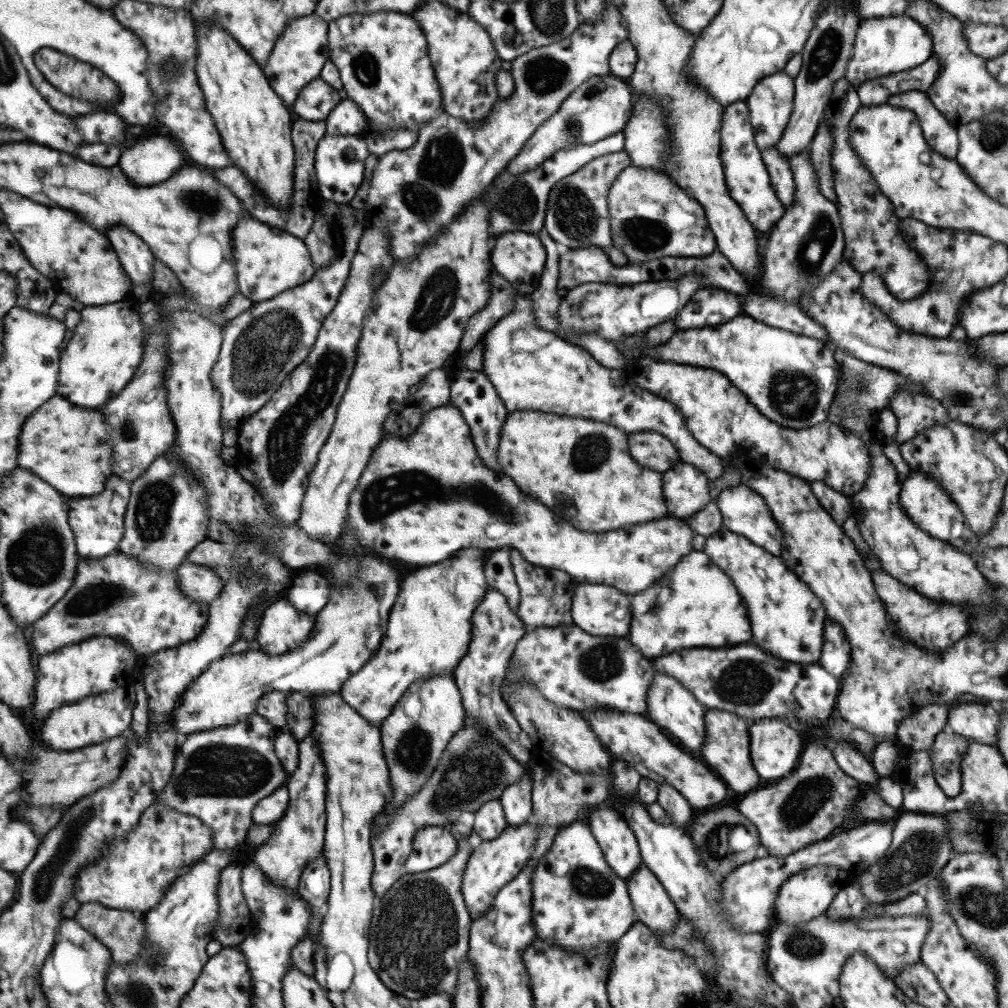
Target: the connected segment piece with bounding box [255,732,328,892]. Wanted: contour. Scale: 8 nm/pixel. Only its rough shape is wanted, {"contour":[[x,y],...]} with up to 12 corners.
{"contour":[[317,735],[300,741],[290,807],[256,850],[268,879],[298,892],[323,854],[327,768]]}

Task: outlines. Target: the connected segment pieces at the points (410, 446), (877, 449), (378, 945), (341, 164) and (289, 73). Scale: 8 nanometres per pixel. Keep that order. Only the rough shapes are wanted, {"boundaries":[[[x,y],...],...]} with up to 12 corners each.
{"boundaries":[[[449,404],[383,436],[343,529],[395,562],[518,550],[628,596],[689,554],[671,515],[577,530]],[[871,412],[870,471],[850,497],[879,569],[931,600],[992,606],[974,558],[913,525]],[[476,841],[375,901],[368,962],[412,1004],[456,994]],[[361,134],[317,143],[319,198],[348,203],[371,156]],[[316,12],[290,22],[264,73],[290,108],[328,58]]]}

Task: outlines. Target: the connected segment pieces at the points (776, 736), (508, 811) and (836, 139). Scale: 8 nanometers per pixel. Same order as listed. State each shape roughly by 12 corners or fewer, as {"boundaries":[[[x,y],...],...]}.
{"boundaries":[[[777,718],[747,728],[759,778],[783,778],[805,742]],[[530,772],[498,799],[509,827],[531,819]],[[844,77],[822,112],[832,138],[842,258],[896,300],[929,287],[893,205],[850,147],[860,105]]]}

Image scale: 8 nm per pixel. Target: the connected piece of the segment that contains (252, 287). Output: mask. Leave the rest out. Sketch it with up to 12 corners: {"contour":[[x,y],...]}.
{"contour":[[250,215],[233,248],[260,304],[315,277],[301,238]]}

